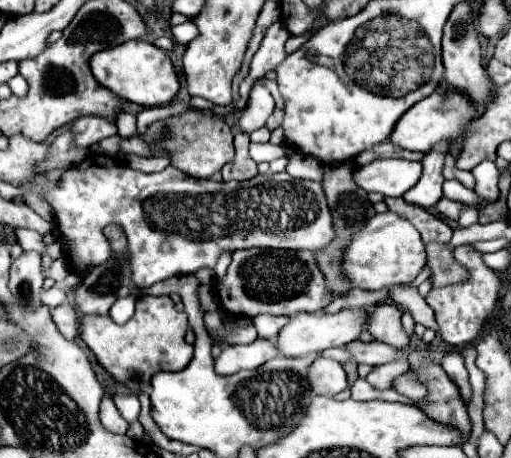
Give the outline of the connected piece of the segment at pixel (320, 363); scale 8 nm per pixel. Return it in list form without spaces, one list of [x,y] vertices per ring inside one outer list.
[[[318,357],[310,365],[306,379],[310,383],[312,393],[326,395],[326,397],[332,397],[348,387],[346,373],[344,373],[342,365],[334,359],[326,359],[326,357]]]

